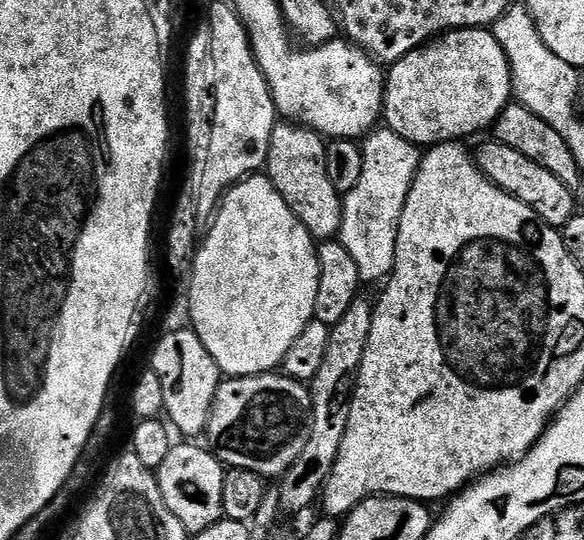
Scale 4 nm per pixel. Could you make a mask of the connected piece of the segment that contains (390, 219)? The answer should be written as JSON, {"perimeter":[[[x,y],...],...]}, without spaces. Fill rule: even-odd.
{"perimeter":[[[377,128],[362,142],[362,177],[349,194],[343,195],[344,211],[338,241],[350,252],[361,283],[383,283],[394,268],[398,224],[406,196],[420,167],[421,147],[408,143],[387,128]]]}

